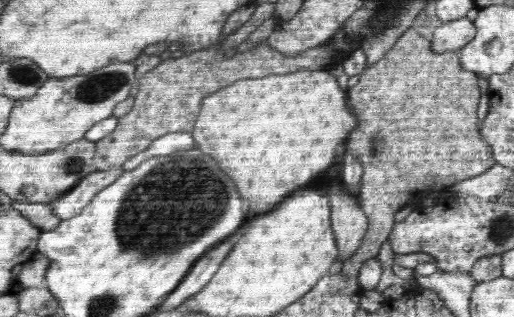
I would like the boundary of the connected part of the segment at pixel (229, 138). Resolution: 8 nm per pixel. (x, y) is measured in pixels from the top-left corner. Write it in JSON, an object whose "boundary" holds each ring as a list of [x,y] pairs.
{"boundary":[[[303,69],[303,71],[295,71],[295,73],[283,73],[283,75],[267,75],[265,77],[259,77],[259,79],[243,79],[227,85],[224,89],[221,89],[218,93],[209,95],[201,105],[201,109],[194,123],[192,129],[192,136],[196,141],[197,147],[211,155],[217,165],[229,175],[229,179],[235,183],[239,195],[243,199],[249,201],[249,209],[253,213],[265,213],[265,211],[271,211],[279,201],[283,201],[287,195],[293,194],[299,187],[307,185],[315,175],[319,175],[321,171],[325,171],[333,161],[335,161],[335,149],[349,137],[349,134],[357,127],[358,121],[356,116],[350,110],[348,106],[348,93],[339,88],[335,76],[331,76],[327,69],[311,71],[310,69]]]}

